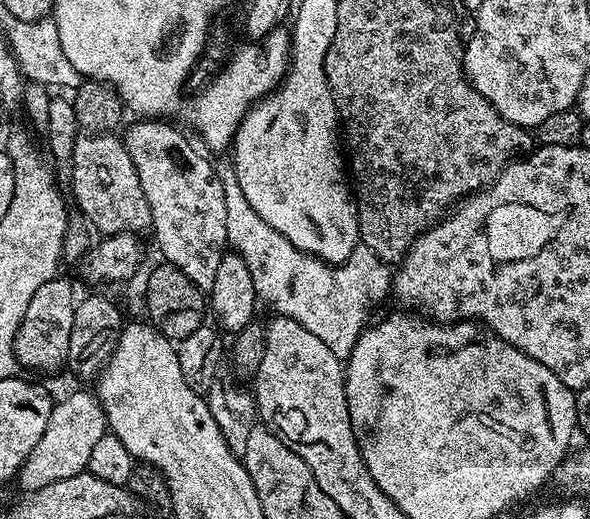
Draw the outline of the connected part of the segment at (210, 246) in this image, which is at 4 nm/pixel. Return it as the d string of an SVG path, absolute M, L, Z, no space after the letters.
M136 120L123 131L122 141L130 160L134 160L134 172L142 192L146 192L146 204L150 204L151 229L156 230L160 258L178 268L197 289L208 292L228 246L224 181L216 175L215 165L208 163L188 143L187 136L170 123Z

